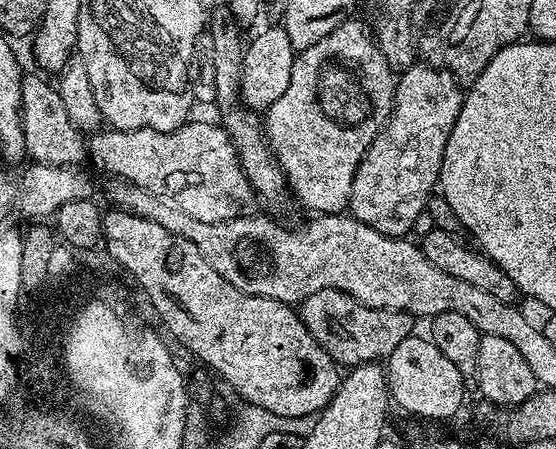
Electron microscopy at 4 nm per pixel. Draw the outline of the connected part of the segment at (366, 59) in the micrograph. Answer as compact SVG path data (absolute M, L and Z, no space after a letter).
M358 18L345 21L333 30L333 34L325 34L321 42L296 55L289 90L265 110L265 131L277 162L287 175L290 195L295 195L305 207L312 208L312 213L333 216L348 211L357 166L379 131L391 119L396 79L396 73L387 65L373 39L372 29L368 25L366 28Z

